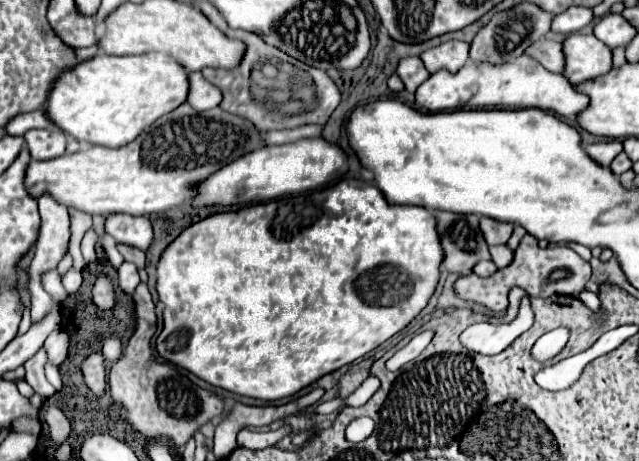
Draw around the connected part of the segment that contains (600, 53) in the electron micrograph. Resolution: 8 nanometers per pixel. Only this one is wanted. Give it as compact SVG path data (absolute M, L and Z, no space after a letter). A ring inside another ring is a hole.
M569 35L563 43L567 69L563 75L573 83L591 81L599 75L605 75L613 67L611 49L593 35Z

